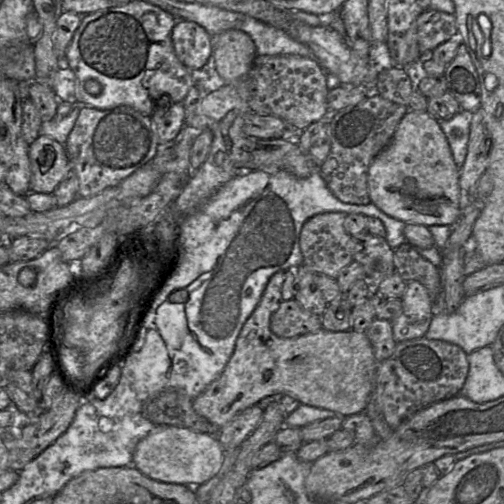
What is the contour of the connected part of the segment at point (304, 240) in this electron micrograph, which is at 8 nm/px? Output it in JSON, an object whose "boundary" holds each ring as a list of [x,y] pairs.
{"boundary":[[[324,212],[308,219],[301,227],[299,235],[303,264],[315,272],[336,279],[340,271],[353,261],[352,239],[344,229],[346,214],[342,212]]]}

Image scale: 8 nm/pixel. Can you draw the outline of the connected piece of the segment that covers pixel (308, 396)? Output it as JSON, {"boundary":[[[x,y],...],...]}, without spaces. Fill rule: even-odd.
{"boundary":[[[285,271],[274,273],[268,280],[261,299],[242,326],[236,339],[233,353],[222,373],[207,388],[193,399],[197,414],[206,418],[220,429],[237,414],[258,404],[268,396],[288,395],[299,404],[331,410],[342,417],[363,412],[367,407],[375,385],[375,368],[377,360],[365,332],[352,329],[344,332],[331,332],[321,328],[315,333],[292,338],[277,337],[270,329],[270,318],[277,309],[281,298],[281,288],[285,280]]]}

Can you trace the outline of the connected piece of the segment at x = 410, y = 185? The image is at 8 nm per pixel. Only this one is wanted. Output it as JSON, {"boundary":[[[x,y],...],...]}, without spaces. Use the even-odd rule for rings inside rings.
{"boundary":[[[408,110],[389,144],[369,166],[369,198],[382,212],[406,224],[452,227],[461,215],[459,174],[439,122],[427,111]]]}

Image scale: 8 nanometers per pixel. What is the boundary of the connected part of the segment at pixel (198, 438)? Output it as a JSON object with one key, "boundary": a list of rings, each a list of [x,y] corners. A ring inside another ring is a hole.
{"boundary":[[[156,426],[133,452],[133,466],[146,476],[167,483],[198,486],[215,476],[224,459],[216,436],[177,426]]]}

